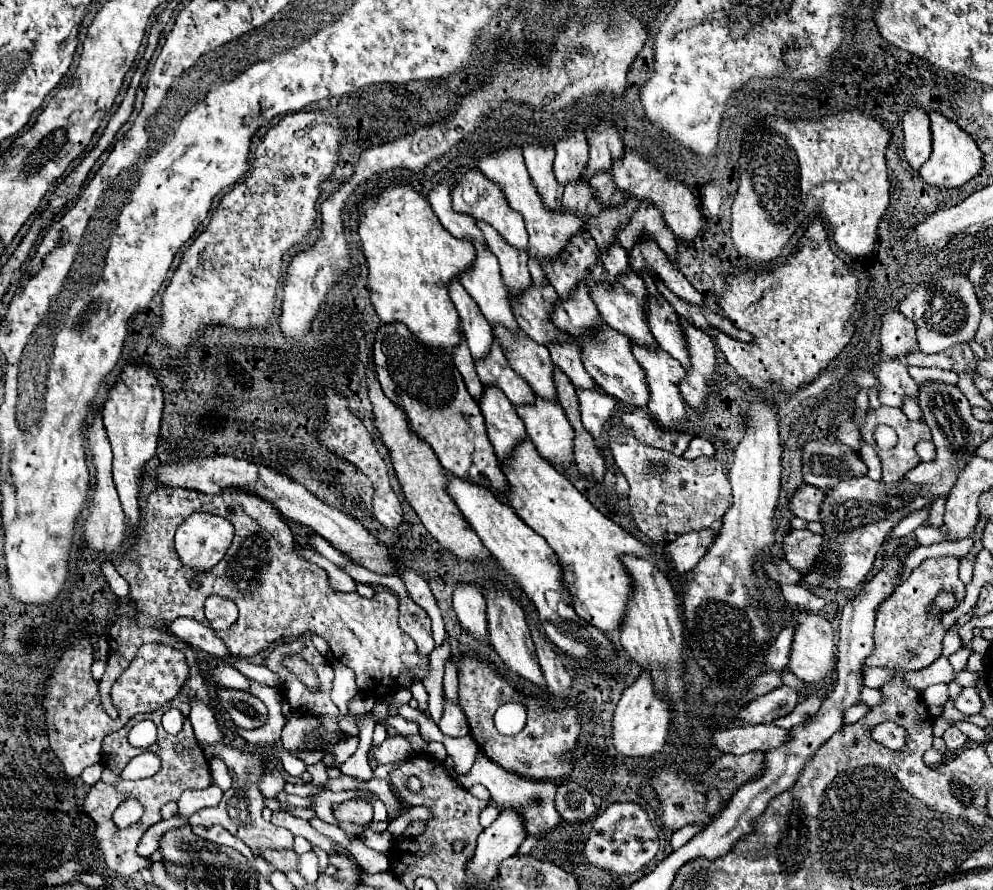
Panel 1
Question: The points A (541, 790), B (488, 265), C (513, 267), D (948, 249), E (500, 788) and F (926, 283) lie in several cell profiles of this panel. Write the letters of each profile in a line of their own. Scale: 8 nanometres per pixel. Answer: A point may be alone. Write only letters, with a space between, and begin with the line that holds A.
A E
B
C
D F

